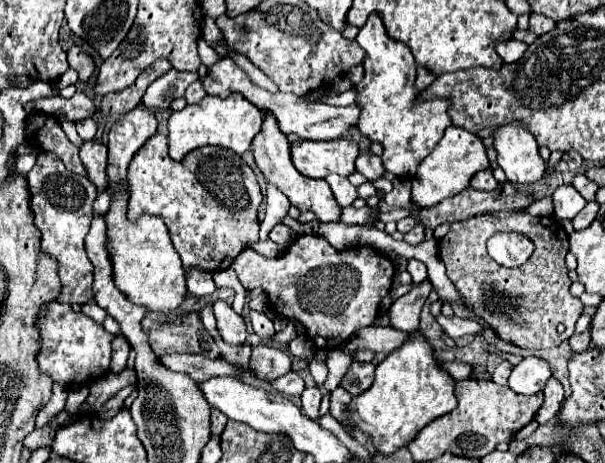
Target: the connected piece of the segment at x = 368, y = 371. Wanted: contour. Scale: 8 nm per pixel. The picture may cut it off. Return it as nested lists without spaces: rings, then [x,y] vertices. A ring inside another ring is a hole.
[[[355,361],[345,379],[343,379],[343,387],[355,397],[359,393],[363,393],[371,383],[373,383],[373,371],[375,371],[375,365],[373,363],[363,363],[363,361]]]

